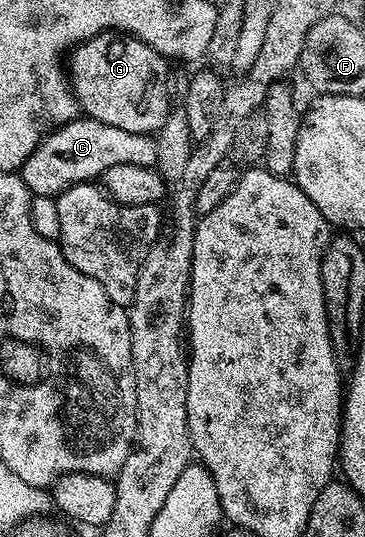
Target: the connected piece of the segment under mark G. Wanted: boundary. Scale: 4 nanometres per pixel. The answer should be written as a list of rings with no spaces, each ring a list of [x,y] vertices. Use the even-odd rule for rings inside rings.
[[[102,32],[83,44],[76,44],[69,53],[69,83],[75,101],[84,117],[101,122],[105,126],[118,126],[121,130],[133,130],[155,134],[173,109],[172,81],[167,74],[168,57],[153,46],[141,42],[136,36]]]

